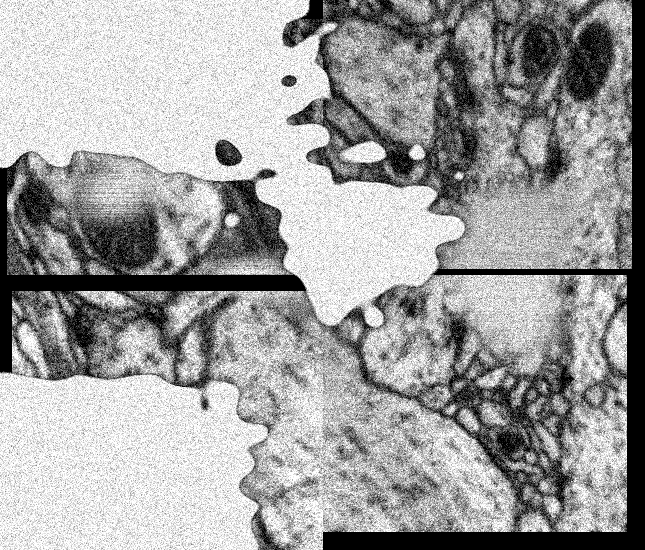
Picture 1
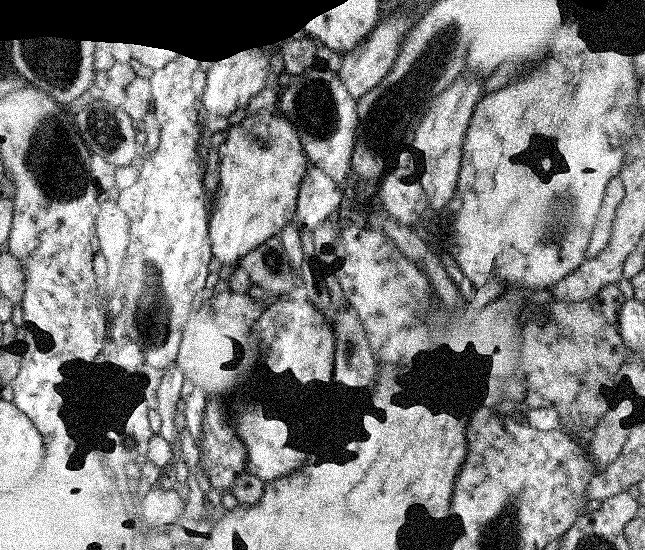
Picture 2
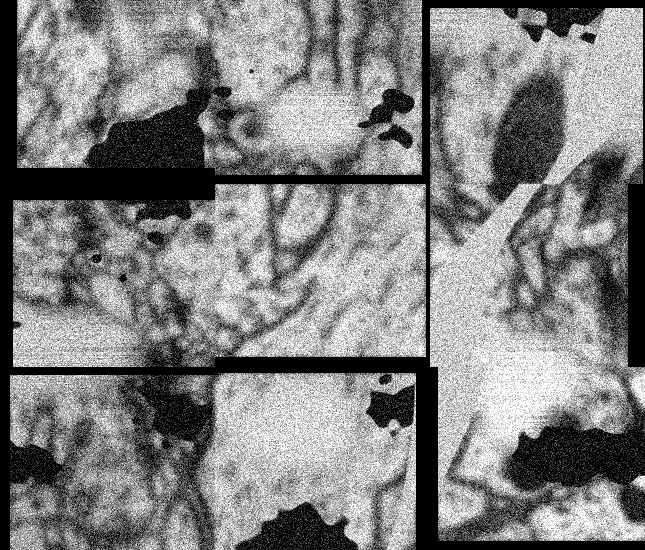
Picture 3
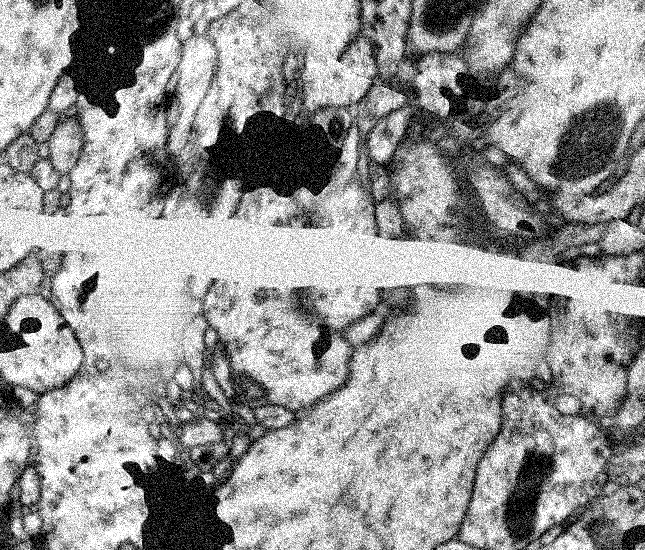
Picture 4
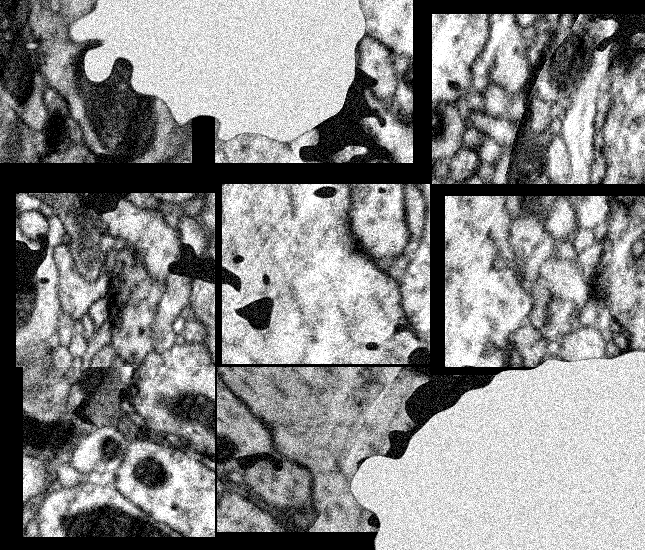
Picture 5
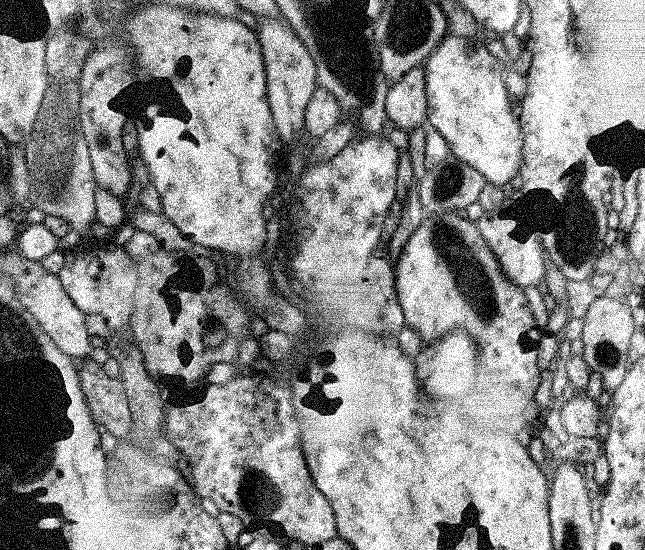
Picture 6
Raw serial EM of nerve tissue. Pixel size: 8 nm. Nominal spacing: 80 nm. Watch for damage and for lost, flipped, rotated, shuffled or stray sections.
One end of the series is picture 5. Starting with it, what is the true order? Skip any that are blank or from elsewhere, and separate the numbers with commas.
5, 3, 1, 4, 2, 6

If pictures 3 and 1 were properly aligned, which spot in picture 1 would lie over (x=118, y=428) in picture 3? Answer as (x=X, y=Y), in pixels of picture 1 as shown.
(x=591, y=463)

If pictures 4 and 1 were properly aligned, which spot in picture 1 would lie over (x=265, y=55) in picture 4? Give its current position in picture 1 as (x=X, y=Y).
(x=480, y=135)

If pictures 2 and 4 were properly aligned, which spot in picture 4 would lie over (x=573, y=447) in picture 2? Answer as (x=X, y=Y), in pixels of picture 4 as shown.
(x=586, y=433)

